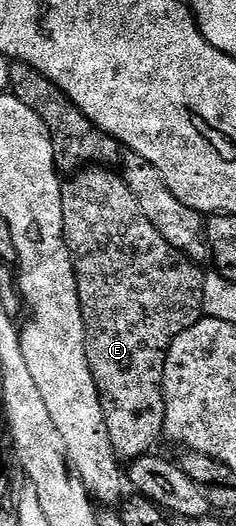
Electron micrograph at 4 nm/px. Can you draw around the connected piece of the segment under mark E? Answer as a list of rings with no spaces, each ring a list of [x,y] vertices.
[[[95,164],[90,168],[83,168],[80,174],[75,174],[71,179],[62,183],[63,187],[63,238],[67,242],[67,251],[70,252],[75,265],[75,284],[77,286],[77,296],[81,312],[83,313],[83,323],[87,333],[87,359],[93,380],[97,384],[99,393],[99,403],[103,409],[103,420],[105,428],[109,432],[111,446],[120,459],[130,460],[139,458],[141,455],[148,453],[151,446],[163,434],[163,388],[161,385],[161,367],[163,365],[163,356],[169,345],[168,336],[174,336],[179,333],[180,329],[192,321],[194,310],[198,311],[201,306],[201,270],[198,270],[196,263],[190,258],[186,258],[180,250],[175,250],[153,228],[149,216],[141,212],[141,204],[129,192],[129,188],[123,182],[118,173],[115,174],[111,168],[104,168],[102,165]]]

